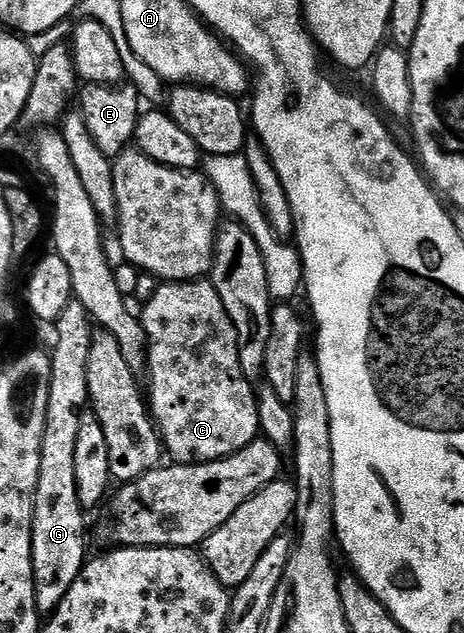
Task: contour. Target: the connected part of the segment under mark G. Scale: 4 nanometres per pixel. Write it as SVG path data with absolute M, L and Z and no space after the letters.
M73 299L68 303L66 309L63 310L62 316L57 319L54 330L58 335L56 344L50 347L52 360L50 361L50 401L46 405L46 429L42 429L42 457L38 461L38 485L36 486L36 500L34 501L34 517L32 518L32 560L34 561L34 601L36 607L41 613L41 616L48 617L51 611L56 611L65 606L68 594L72 591L72 586L76 583L76 578L80 575L80 570L85 570L86 559L84 563L84 518L86 512L84 506L78 501L77 482L74 481L74 448L78 442L78 421L84 416L88 402L88 386L86 385L86 357L88 356L88 346L92 343L94 327L91 319L88 316L88 311L80 302Z

